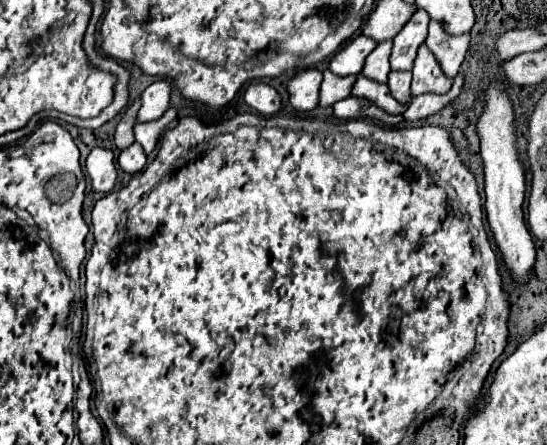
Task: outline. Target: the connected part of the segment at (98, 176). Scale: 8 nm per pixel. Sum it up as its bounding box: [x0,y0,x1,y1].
[86,148,118,192]

